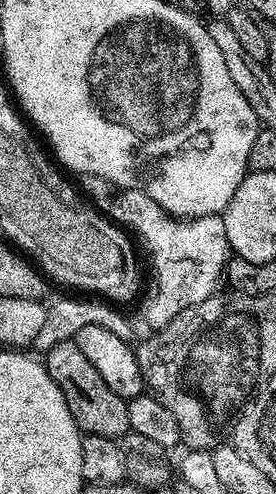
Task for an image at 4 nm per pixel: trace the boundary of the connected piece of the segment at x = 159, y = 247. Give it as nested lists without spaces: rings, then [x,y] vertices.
[[[85,173],[79,178],[78,185],[84,197],[97,209],[137,238],[140,236],[145,247],[152,252],[152,265],[156,268],[156,294],[144,309],[144,317],[152,328],[149,330],[166,328],[182,311],[202,303],[217,292],[219,285],[216,284],[225,276],[230,260],[226,227],[219,216],[177,219],[140,189],[118,191],[118,186],[110,183],[110,179],[102,179],[102,175]]]

